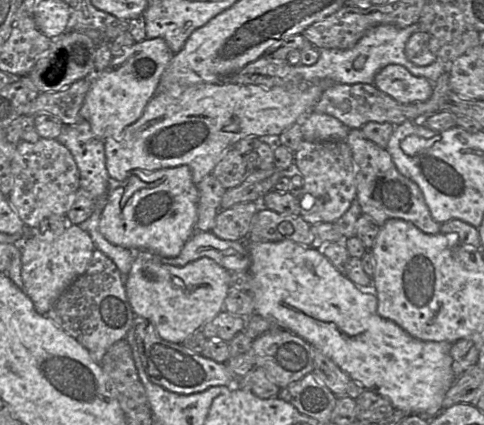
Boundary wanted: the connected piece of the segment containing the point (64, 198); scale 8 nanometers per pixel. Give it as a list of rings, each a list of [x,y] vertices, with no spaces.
[[[40,138],[35,143],[25,142],[23,140],[20,141],[16,145],[15,155],[14,155],[14,158],[13,158],[12,164],[11,164],[11,172],[12,172],[12,176],[13,176],[13,188],[12,188],[12,191],[10,192],[10,194],[8,195],[7,199],[8,199],[9,203],[11,204],[11,206],[16,211],[19,218],[22,220],[22,222],[24,223],[24,225],[27,228],[37,228],[38,229],[41,221],[52,215],[66,216],[66,213],[68,212],[68,210],[70,209],[70,206],[71,206],[71,200],[72,200],[73,196],[76,194],[76,192],[78,191],[78,189],[80,188],[80,173],[79,173],[79,170],[75,163],[75,160],[74,160],[71,152],[64,145],[62,145],[60,142],[58,142],[58,140],[56,140],[56,139]]]

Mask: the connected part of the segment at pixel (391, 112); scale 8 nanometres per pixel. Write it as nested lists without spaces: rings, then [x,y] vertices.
[[[447,71],[434,83],[432,96],[427,101],[414,102],[411,104],[401,104],[397,102],[380,91],[373,84],[330,84],[313,107],[312,112],[331,115],[349,129],[359,129],[368,122],[387,122],[397,126],[408,120],[421,121],[425,117],[441,111],[442,98],[450,91],[449,74]]]

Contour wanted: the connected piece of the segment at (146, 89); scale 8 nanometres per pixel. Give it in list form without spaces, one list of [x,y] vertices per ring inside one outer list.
[[[144,39],[135,42],[122,55],[112,57],[104,70],[91,77],[80,115],[90,125],[97,139],[104,141],[107,138],[120,138],[125,128],[142,116],[147,104],[158,92],[160,78],[172,56],[164,39]]]

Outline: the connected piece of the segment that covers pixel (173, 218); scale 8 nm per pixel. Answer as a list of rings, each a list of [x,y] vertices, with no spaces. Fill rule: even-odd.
[[[187,165],[152,171],[132,170],[122,185],[113,190],[103,209],[99,231],[115,246],[128,250],[147,251],[164,258],[177,257],[195,231],[199,192]]]

